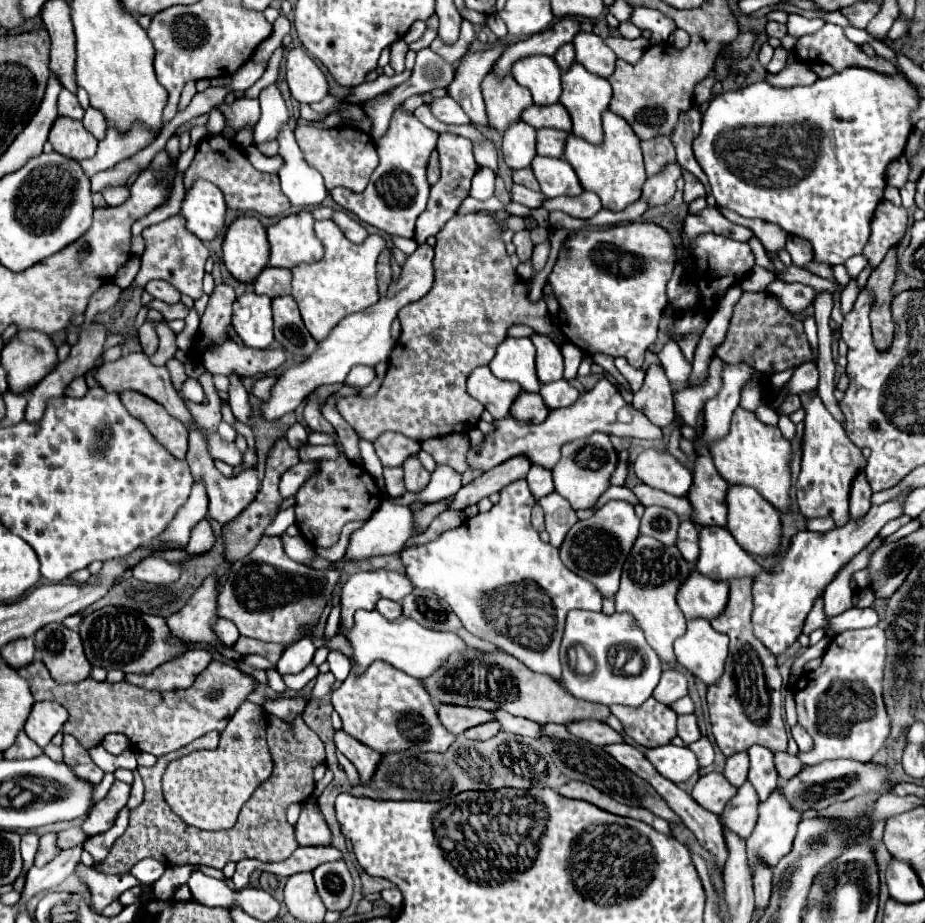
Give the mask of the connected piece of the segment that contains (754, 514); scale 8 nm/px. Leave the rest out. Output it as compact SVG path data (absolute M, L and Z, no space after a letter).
M729 486L727 490L727 528L737 540L737 544L753 556L771 556L781 546L783 526L779 512L753 488L749 486Z

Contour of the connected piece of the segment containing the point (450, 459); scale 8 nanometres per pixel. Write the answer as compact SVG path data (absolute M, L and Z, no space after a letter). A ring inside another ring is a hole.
M453 432L453 434L433 438L433 440L425 440L421 442L421 448L429 452L437 464L447 464L461 474L469 468L467 452L471 448L471 442L467 440L463 432L461 434Z

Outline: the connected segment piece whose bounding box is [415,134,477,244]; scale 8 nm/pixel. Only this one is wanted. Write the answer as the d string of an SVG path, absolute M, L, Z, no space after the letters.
M439 134L437 152L439 152L439 162L441 162L441 178L437 184L431 186L429 204L427 204L425 212L417 218L417 234L415 234L417 244L425 242L431 234L437 234L441 230L441 226L455 214L459 204L469 196L471 178L473 178L475 166L477 166L475 158L473 158L473 150L471 150L471 140L467 140L463 136Z

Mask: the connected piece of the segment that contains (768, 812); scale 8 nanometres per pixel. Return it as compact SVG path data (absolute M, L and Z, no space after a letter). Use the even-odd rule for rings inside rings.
M775 788L771 796L759 804L757 826L747 838L749 864L761 858L773 868L777 860L789 852L799 822L801 812L791 806L781 788Z

